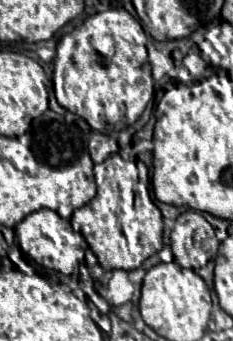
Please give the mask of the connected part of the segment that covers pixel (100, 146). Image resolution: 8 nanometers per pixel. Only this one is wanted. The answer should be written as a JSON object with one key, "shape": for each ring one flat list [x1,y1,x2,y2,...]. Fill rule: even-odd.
{"shape":[[92,132,90,140,88,140,88,150,92,156,94,164,104,162,110,154,118,152,118,144,110,134,102,134,102,132]]}

